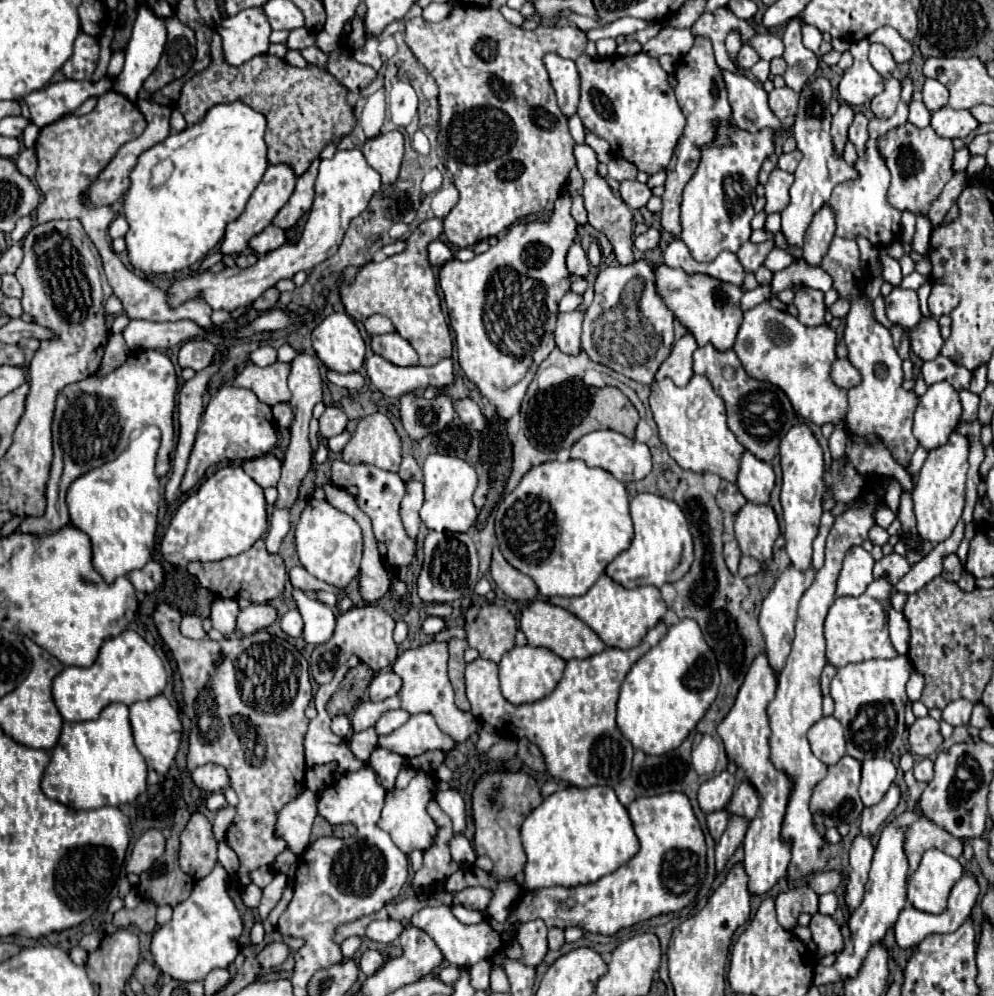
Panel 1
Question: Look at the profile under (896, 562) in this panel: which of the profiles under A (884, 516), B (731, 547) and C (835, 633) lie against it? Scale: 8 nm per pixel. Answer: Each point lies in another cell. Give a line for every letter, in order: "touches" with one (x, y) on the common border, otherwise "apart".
A: apart
B: apart
C: touches (886, 580)

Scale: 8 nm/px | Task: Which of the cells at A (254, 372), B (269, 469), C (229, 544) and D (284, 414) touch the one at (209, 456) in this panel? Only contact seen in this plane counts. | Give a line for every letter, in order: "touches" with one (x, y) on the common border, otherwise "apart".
A: touches (252, 392)
B: touches (256, 456)
C: touches (194, 488)
D: touches (273, 418)

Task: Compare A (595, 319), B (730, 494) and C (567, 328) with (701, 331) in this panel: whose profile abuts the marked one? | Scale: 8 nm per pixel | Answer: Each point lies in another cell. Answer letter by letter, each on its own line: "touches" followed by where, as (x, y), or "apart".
A: touches (661, 296)
B: apart
C: apart

